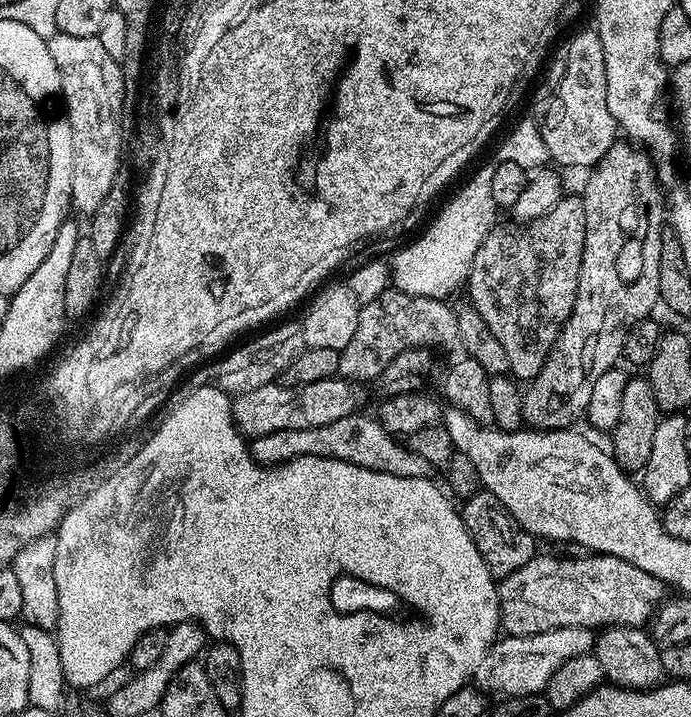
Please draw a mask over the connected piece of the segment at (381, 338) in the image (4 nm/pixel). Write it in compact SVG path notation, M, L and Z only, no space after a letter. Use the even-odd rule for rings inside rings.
M389 290L378 294L374 302L363 305L358 318L358 330L354 330L354 338L344 349L340 351L340 370L339 375L345 380L353 382L368 382L377 377L385 370L402 350L407 348L432 348L436 344L455 345L460 339L458 334L457 309L451 308L444 300L435 300L425 296L411 296L405 292Z

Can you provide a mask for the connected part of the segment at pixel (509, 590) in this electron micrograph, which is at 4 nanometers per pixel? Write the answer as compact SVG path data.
M595 553L583 556L585 557L574 560L558 560L537 554L526 566L503 577L497 585L501 629L509 636L522 637L545 633L550 629L561 629L562 626L643 627L653 615L654 609L665 599L666 585L663 581L616 555Z

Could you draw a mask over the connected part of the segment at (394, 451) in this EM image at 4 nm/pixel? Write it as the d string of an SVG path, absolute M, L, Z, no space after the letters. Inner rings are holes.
M353 414L338 418L326 426L314 426L310 430L278 430L274 434L257 436L251 441L250 451L261 464L285 464L299 456L329 456L354 466L394 474L398 478L425 478L433 471L430 462L422 458L407 443L401 442L393 433L384 429L379 419L372 420L365 414Z

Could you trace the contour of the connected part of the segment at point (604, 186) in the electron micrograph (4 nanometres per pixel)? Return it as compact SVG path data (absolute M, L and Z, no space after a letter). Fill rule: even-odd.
M617 142L610 146L610 150L606 150L606 154L598 161L595 168L587 173L587 176L588 181L584 184L584 192L582 191L584 209L586 210L586 238L582 250L582 266L578 274L578 290L574 298L574 310L570 310L570 318L566 318L558 338L553 342L552 349L542 366L542 370L538 370L535 378L523 389L524 419L536 430L572 428L575 425L575 420L579 416L581 419L587 413L590 406L590 394L594 391L594 382L598 382L598 378L602 374L606 374L606 370L617 367L618 361L624 355L624 343L628 337L629 328L633 328L640 320L649 319L653 315L652 307L657 307L660 304L658 262L662 254L662 234L666 231L666 196L662 191L657 165L643 147L631 142Z

